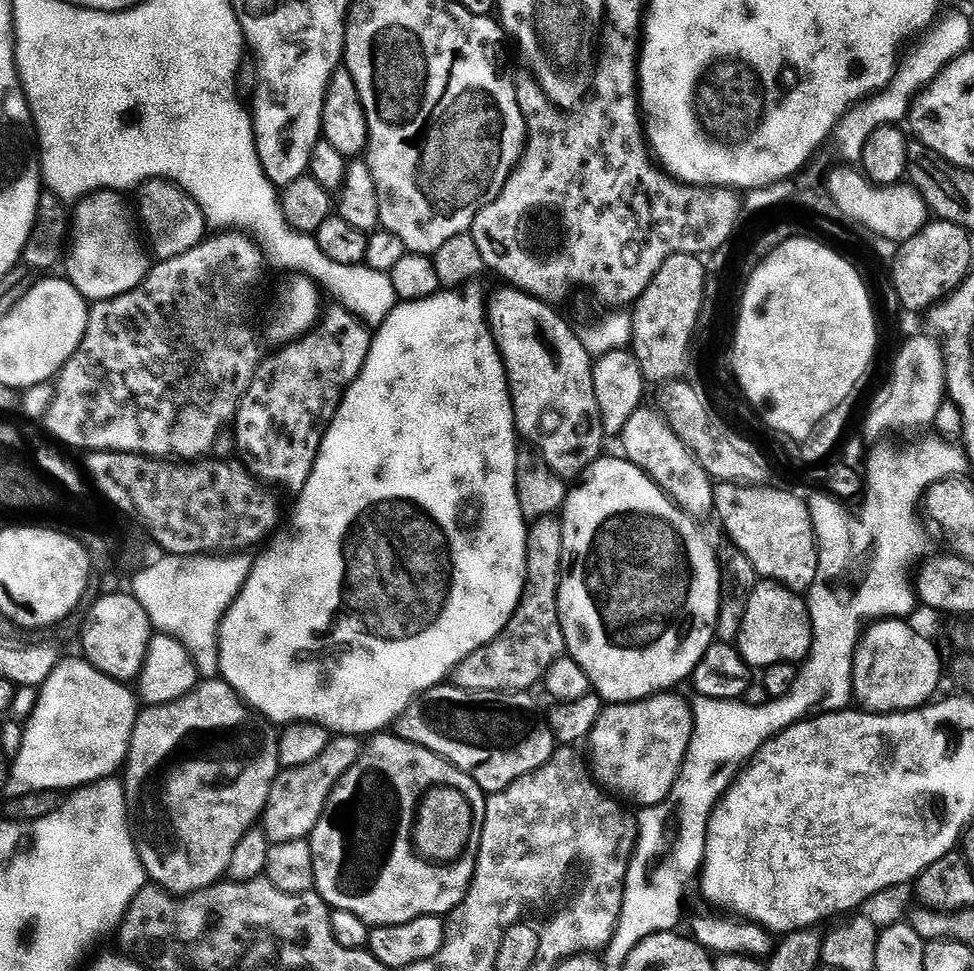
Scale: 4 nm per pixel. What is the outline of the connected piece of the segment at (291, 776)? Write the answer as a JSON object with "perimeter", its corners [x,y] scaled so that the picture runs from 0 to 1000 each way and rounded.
{"perimeter":[[[337,782],[309,791],[297,791],[284,799],[269,841],[269,851],[278,870],[316,865],[319,862],[331,842],[333,830],[337,827],[337,817],[346,806],[346,796],[350,794],[347,784]]]}

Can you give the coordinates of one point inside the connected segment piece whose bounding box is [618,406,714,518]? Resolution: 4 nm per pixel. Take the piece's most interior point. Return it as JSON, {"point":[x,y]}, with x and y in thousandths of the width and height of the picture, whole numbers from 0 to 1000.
{"point":[678,464]}

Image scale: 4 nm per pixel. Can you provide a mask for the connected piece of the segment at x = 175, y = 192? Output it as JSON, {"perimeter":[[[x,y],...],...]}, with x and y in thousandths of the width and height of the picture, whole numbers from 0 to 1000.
{"perimeter":[[[149,185],[139,195],[138,201],[140,201],[138,218],[142,223],[147,246],[161,269],[183,266],[183,262],[191,262],[191,257],[199,257],[199,253],[203,253],[211,245],[216,232],[210,227],[207,216],[201,211],[199,204],[191,201],[177,186]]]}

